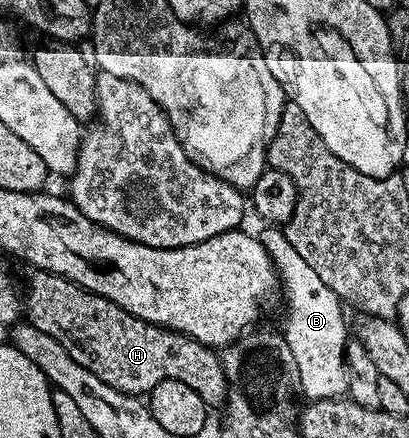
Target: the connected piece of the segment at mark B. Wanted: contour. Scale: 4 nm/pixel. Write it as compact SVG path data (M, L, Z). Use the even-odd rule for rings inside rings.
M268 228L262 234L266 252L276 266L282 294L288 297L288 324L282 328L294 360L298 360L300 388L308 400L318 398L339 398L348 392L348 365L344 350L350 341L350 330L344 327L342 300L326 283L314 273L314 268L298 256L298 252L287 240L283 229ZM341 306L341 307L340 307ZM349 334L349 335L348 335Z

